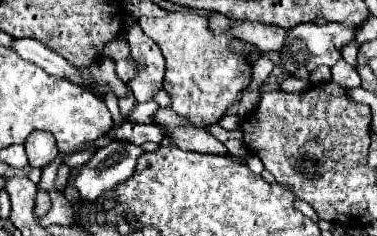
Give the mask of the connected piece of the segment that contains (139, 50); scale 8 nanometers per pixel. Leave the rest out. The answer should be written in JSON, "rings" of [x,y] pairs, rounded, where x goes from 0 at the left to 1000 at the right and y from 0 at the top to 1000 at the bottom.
{"rings":[[[363,102],[347,110],[337,178],[347,203],[342,246],[363,263],[363,314],[337,347],[337,364],[353,381],[363,432],[390,432],[432,364],[432,229],[422,195]]]}

